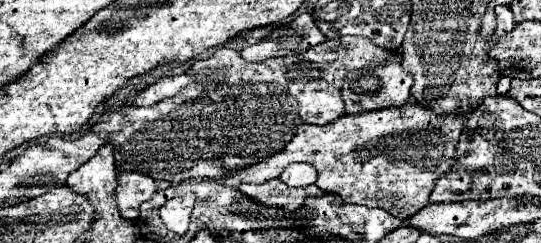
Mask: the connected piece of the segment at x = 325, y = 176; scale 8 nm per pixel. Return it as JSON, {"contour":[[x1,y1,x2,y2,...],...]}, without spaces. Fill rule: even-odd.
{"contour":[[405,103,401,107,343,115,329,125,299,125,297,133,281,153,273,153,273,157,249,167,229,171,215,181,223,181,227,187,237,187,241,183,267,183,277,179,287,165,305,161,319,171,315,185,321,191,341,195,345,203,381,207,393,217,407,221,429,203,437,177,453,167,453,155,463,123,465,117,433,117,429,109,417,103],[409,133,419,133,419,147],[353,193,359,199,353,199],[417,193,419,199,413,199]]}

